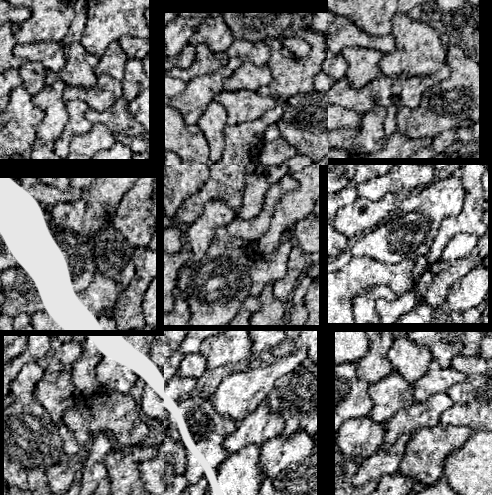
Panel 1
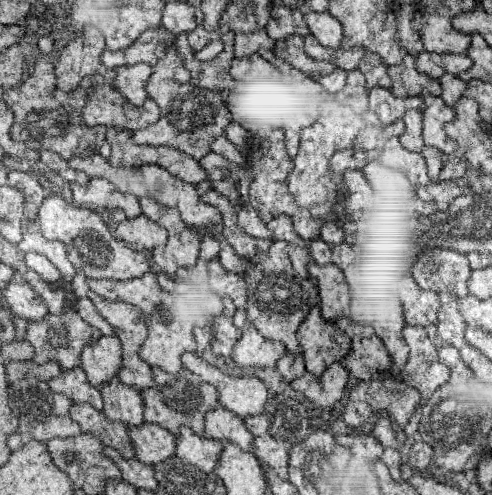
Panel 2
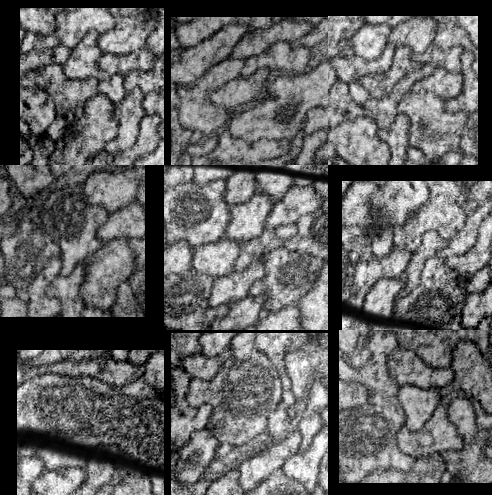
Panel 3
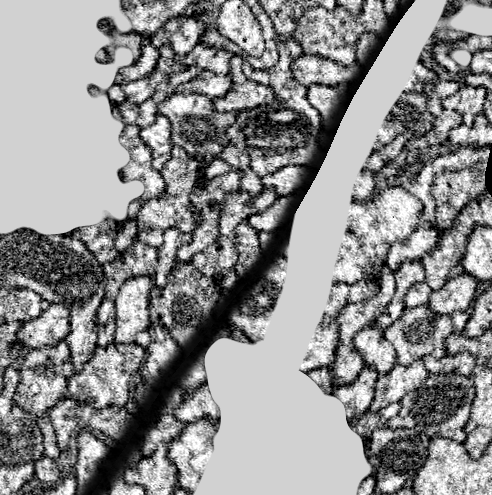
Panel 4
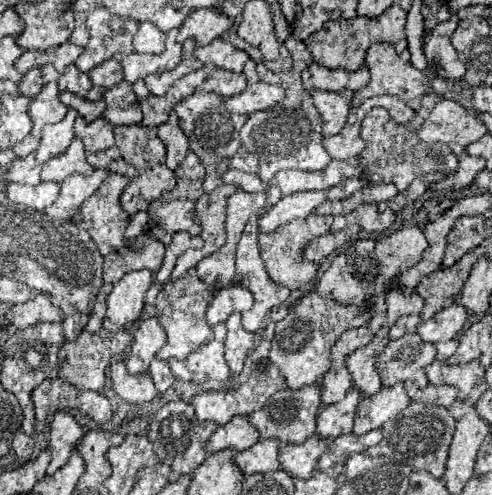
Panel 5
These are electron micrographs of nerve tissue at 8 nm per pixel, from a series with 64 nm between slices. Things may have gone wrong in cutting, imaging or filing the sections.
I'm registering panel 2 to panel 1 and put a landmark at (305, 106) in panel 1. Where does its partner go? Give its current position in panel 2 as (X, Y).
(197, 101)

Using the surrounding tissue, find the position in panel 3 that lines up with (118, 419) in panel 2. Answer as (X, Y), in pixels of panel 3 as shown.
(249, 238)

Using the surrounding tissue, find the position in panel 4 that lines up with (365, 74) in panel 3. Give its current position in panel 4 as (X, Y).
(123, 78)

